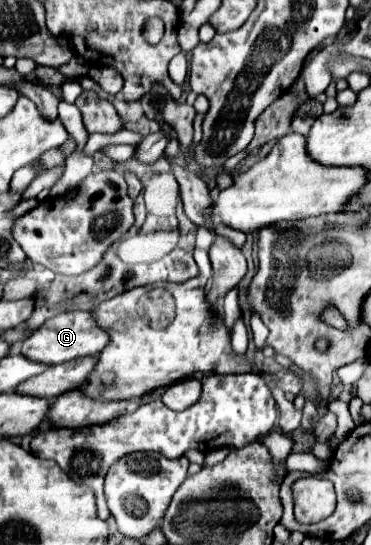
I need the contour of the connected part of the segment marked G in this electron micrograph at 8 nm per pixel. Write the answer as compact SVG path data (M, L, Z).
M76 310L76 312L64 312L50 320L46 320L38 330L34 330L24 342L22 342L22 356L42 362L42 364L62 364L80 356L94 356L100 354L104 344L108 344L108 332L98 326L98 322L92 318L90 312Z

